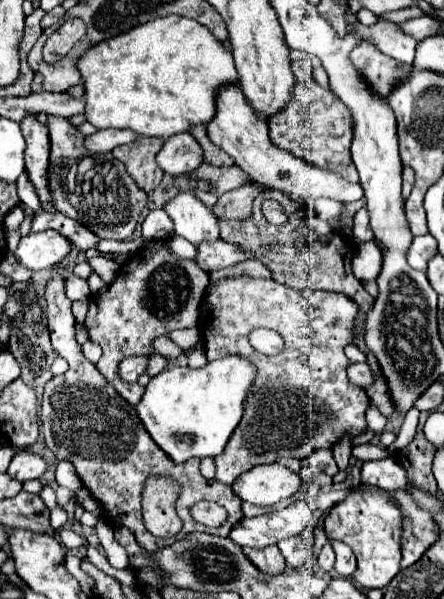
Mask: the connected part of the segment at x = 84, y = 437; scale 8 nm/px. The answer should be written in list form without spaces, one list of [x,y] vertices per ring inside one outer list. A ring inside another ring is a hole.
[[[56,270],[54,278],[46,286],[46,300],[48,300],[48,330],[52,334],[52,346],[54,350],[68,360],[70,368],[62,376],[54,376],[44,390],[42,400],[42,430],[46,432],[46,446],[54,452],[58,460],[68,460],[76,468],[84,488],[90,490],[90,494],[100,502],[102,516],[110,526],[124,526],[134,536],[136,542],[150,550],[158,552],[164,546],[170,546],[178,540],[184,540],[192,532],[208,532],[216,536],[228,536],[230,528],[238,524],[238,520],[244,518],[242,514],[242,500],[232,492],[230,486],[218,482],[218,480],[206,480],[198,464],[200,460],[190,460],[184,464],[174,464],[168,456],[162,454],[154,446],[154,440],[150,440],[150,434],[146,428],[142,428],[142,422],[138,420],[136,408],[126,404],[122,396],[108,384],[108,380],[96,370],[92,362],[88,362],[80,346],[74,338],[74,316],[72,316],[72,302],[64,294],[64,280],[62,270]],[[150,476],[164,476],[172,478],[180,484],[180,496],[176,500],[176,512],[184,522],[184,528],[178,536],[172,538],[156,538],[152,536],[142,522],[142,486]],[[202,500],[214,500],[222,504],[228,510],[228,520],[220,528],[206,528],[198,524],[190,516],[190,508],[196,502]]]

